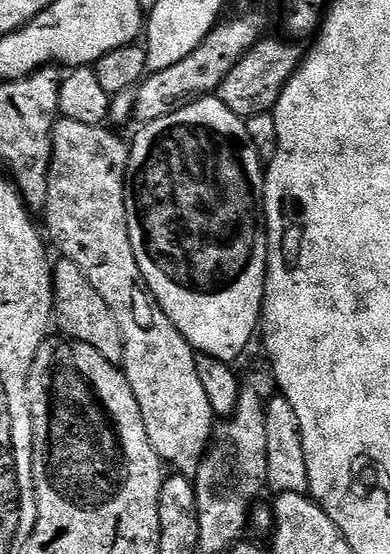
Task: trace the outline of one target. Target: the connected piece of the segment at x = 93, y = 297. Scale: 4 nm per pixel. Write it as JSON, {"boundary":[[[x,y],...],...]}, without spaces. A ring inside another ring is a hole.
{"boundary":[[[60,258],[55,261],[52,269],[52,306],[54,309],[54,324],[61,328],[67,339],[86,346],[94,346],[106,362],[120,366],[124,362],[124,335],[120,333],[118,322],[102,302],[102,294],[90,286],[86,274],[74,266],[74,262]]]}

